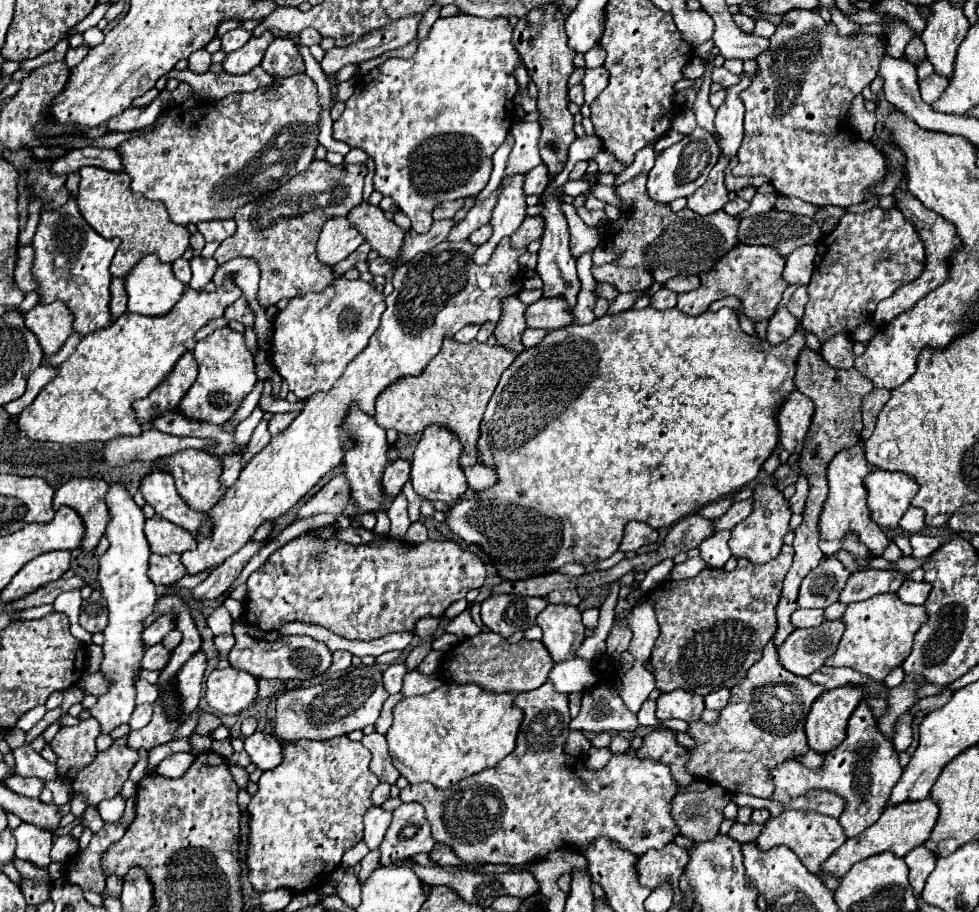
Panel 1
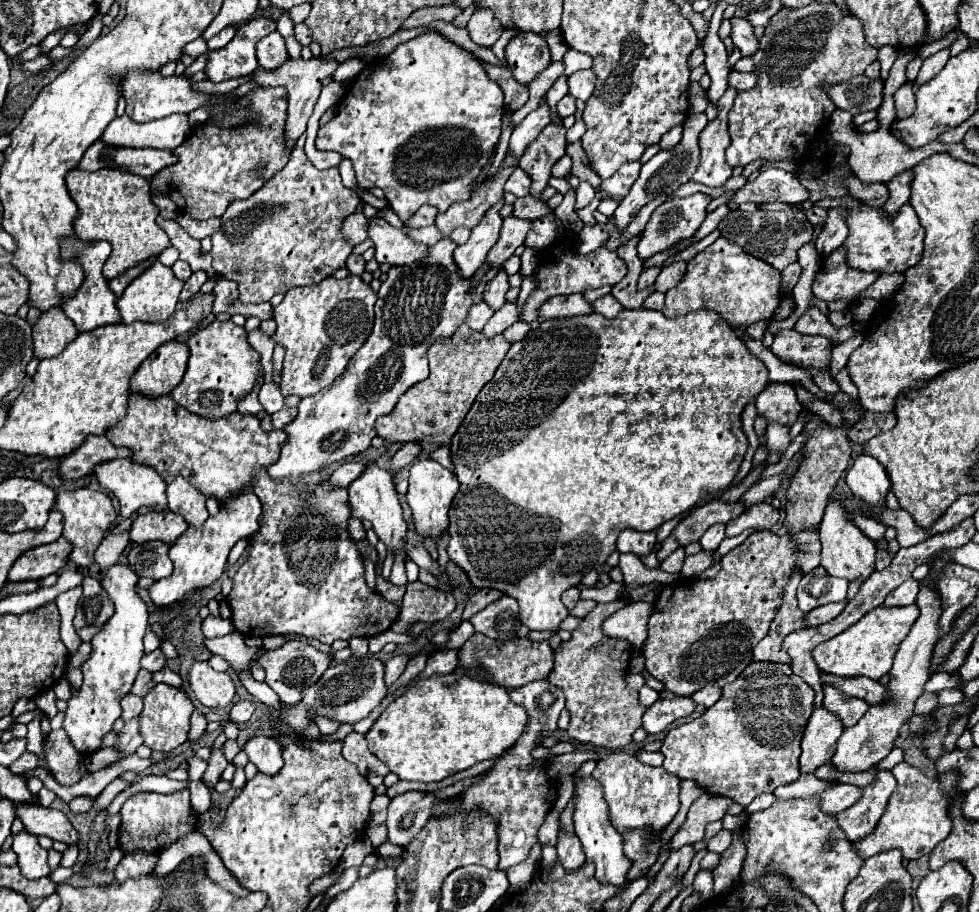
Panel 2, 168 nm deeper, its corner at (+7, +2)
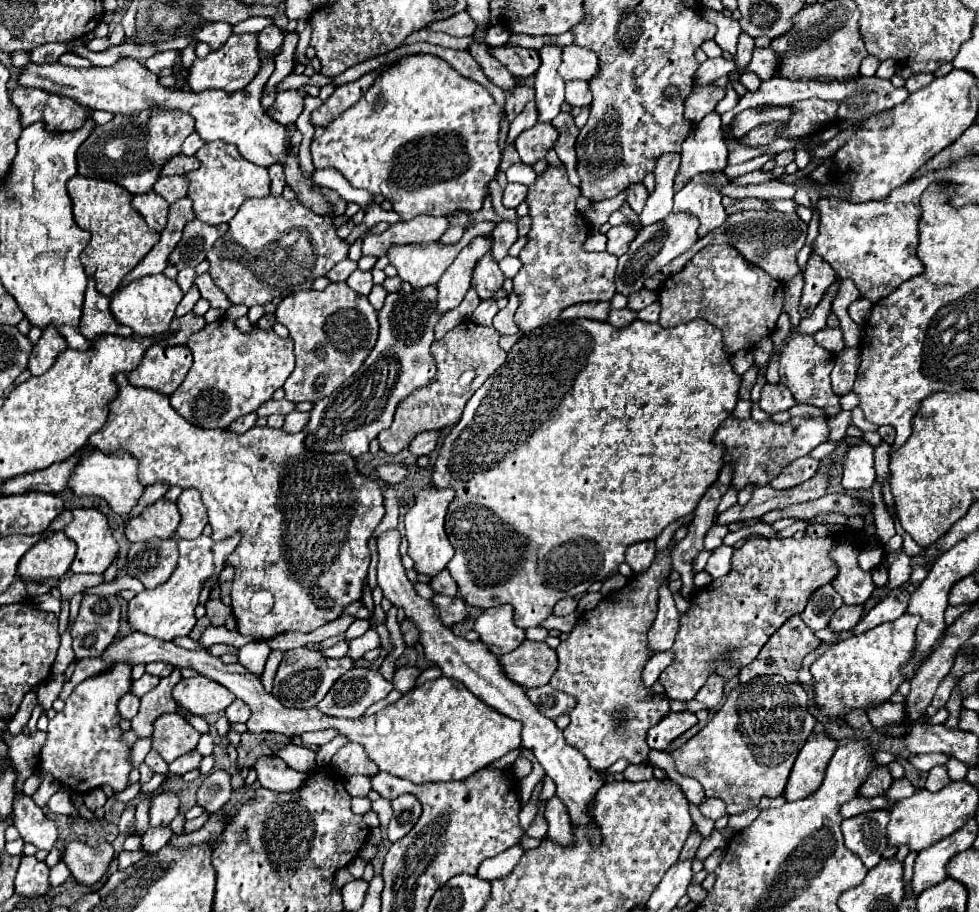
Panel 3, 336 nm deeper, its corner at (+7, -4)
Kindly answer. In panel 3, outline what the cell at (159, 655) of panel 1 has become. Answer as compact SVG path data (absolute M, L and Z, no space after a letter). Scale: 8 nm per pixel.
M151 662L151 664L147 664L147 672L153 674L153 676L159 676L159 678L169 676L171 670L173 670L173 666L167 664L167 662Z

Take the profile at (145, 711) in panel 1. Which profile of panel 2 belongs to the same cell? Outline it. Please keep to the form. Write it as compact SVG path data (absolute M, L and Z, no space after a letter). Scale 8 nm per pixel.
M129 694L129 696L125 696L125 700L121 700L121 708L123 708L123 714L121 714L123 722L129 722L129 720L133 720L135 716L141 714L143 698L139 698L139 696L135 696L135 694Z

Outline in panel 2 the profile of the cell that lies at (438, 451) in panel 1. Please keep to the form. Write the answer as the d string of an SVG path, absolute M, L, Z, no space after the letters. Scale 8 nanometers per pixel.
M421 454L413 466L411 466L411 474L409 474L409 490L407 490L407 502L413 510L413 520L415 520L415 528L421 536L433 536L437 540L437 536L441 534L441 530L447 528L447 512L451 506L451 500L455 498L459 490L459 480L453 472L445 470L437 460L433 460L429 454Z

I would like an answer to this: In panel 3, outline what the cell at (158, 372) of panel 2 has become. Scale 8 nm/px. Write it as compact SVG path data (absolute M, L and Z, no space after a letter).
M153 344L145 350L139 366L127 372L127 380L139 388L151 388L161 394L173 394L191 368L191 350L187 346Z

